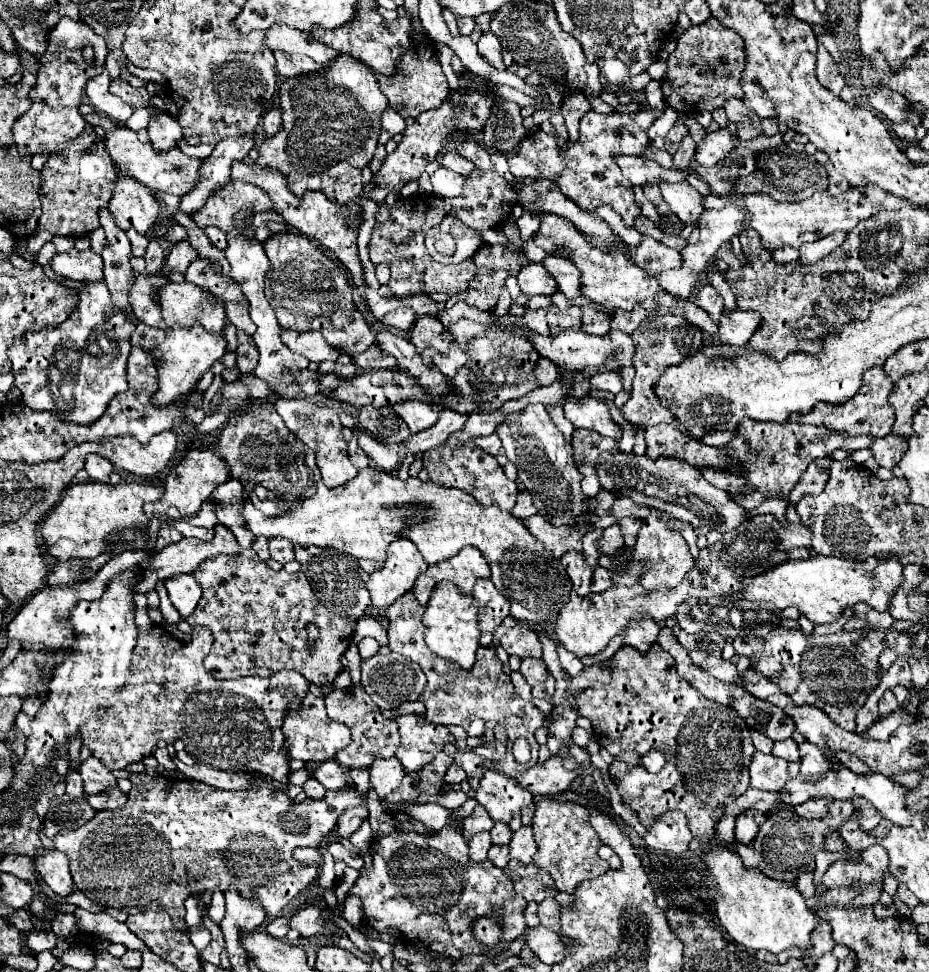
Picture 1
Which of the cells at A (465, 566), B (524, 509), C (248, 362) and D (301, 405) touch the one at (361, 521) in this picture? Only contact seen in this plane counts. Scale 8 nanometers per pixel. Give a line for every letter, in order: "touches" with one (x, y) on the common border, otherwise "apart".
A: touches (458, 552)
B: touches (516, 516)
C: apart
D: touches (342, 484)

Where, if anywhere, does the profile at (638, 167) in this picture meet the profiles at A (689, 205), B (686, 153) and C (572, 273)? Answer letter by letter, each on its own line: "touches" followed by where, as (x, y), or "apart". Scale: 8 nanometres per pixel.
A: touches (670, 183)
B: touches (681, 168)
C: apart

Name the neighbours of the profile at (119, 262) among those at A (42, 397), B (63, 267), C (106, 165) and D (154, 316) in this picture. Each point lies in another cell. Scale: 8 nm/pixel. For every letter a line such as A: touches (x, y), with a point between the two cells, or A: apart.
A: touches (114, 304)
B: touches (103, 264)
C: touches (98, 214)
D: touches (128, 298)

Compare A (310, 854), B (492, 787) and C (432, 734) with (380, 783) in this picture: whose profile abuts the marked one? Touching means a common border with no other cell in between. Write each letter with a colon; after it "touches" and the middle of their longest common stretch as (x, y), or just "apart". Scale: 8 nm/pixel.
A: apart
B: apart
C: touches (400, 763)

